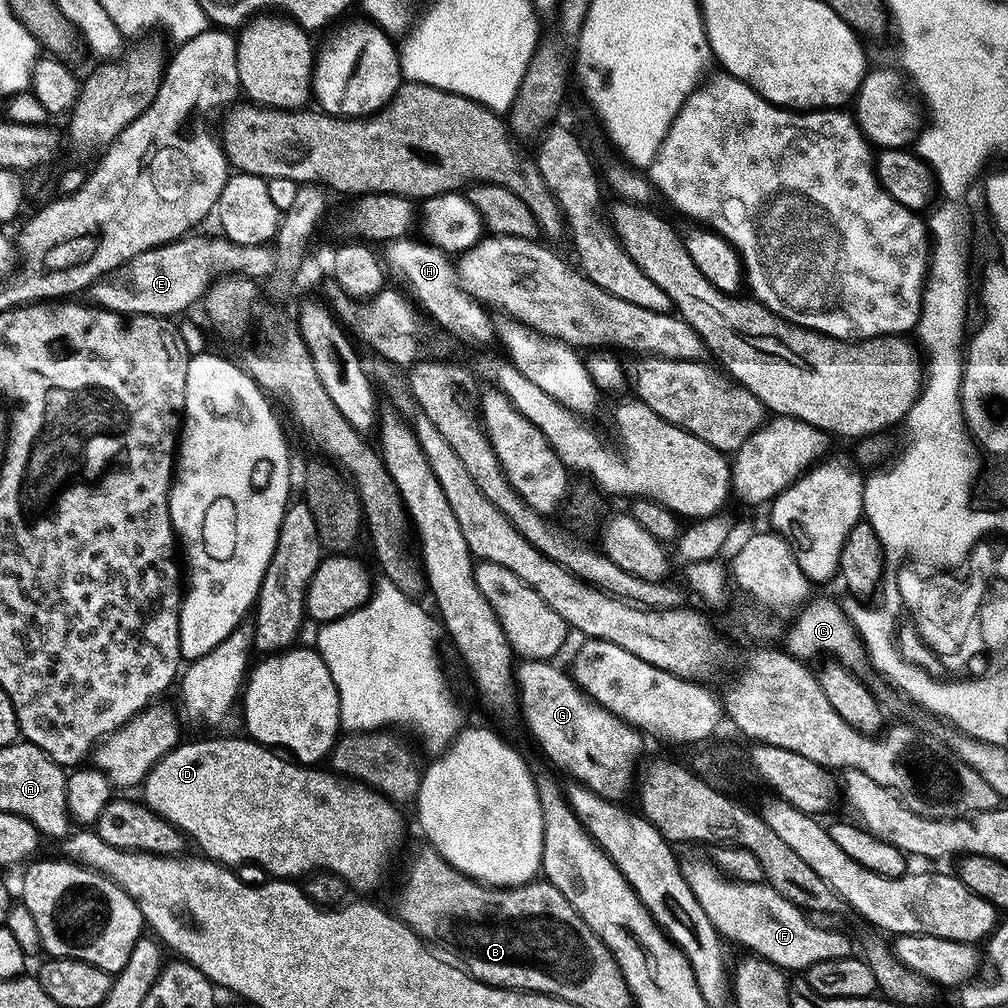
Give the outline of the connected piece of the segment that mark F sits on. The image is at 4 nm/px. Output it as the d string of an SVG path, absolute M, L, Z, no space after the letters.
M686 860L681 867L685 880L721 937L750 949L748 951L781 970L802 974L820 962L855 955L855 943L852 944L843 931L816 928L805 911L767 883L742 883L725 878L711 861Z

